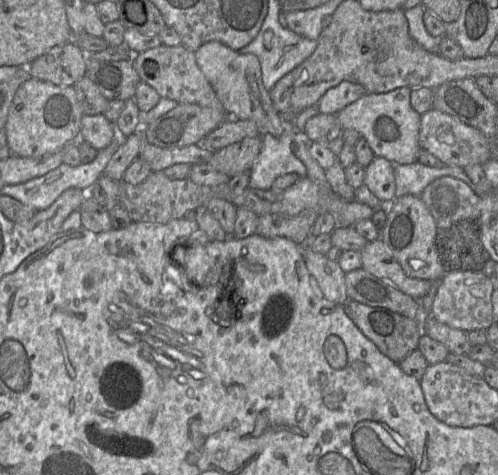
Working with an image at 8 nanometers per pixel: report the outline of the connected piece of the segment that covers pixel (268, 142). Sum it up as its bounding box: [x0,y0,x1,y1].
[249,119,307,190]

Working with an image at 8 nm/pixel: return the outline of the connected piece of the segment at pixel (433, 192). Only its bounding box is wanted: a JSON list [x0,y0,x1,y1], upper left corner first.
[420,176,482,228]

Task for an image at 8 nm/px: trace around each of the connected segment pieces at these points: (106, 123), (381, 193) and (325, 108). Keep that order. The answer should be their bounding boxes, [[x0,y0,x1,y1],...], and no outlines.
[[79,113,115,151],[363,157,400,202],[316,81,366,115]]

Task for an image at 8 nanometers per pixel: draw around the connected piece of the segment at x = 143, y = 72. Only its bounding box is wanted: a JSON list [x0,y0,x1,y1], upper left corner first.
[133,44,224,110]

